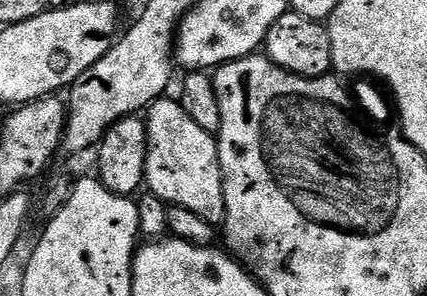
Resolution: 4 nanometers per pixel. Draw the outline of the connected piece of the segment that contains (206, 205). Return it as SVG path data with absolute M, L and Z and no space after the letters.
M160 99L146 110L147 123L147 171L145 185L152 194L166 202L168 206L185 207L185 211L193 211L193 215L201 215L211 225L222 226L225 215L225 199L223 198L223 172L219 166L219 142L212 134L207 133L185 111L178 100Z

